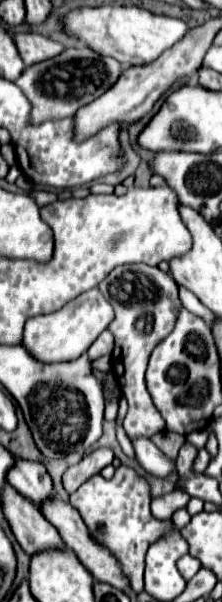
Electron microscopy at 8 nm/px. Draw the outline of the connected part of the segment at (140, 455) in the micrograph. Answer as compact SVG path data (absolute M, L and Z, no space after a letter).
M143 437L143 439L133 439L131 441L133 449L135 449L135 459L141 463L141 467L147 473L153 473L157 477L165 477L175 469L175 463L171 459L167 459L153 443L151 439Z

